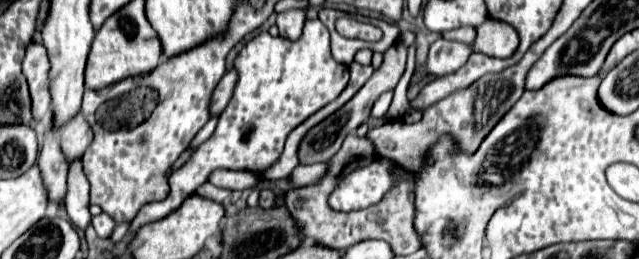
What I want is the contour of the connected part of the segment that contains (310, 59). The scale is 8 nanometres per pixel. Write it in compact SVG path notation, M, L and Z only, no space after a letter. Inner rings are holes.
M319 18L305 20L303 32L297 40L281 36L273 38L269 32L257 34L237 54L235 70L237 84L227 108L219 116L213 136L193 152L187 166L181 166L181 170L175 170L169 176L169 196L139 210L129 228L127 240L133 238L133 232L139 226L161 220L179 208L187 196L207 182L213 170L263 170L265 166L271 166L281 156L289 132L325 104L333 102L349 80L347 66L335 62L331 56L329 30L319 22Z

